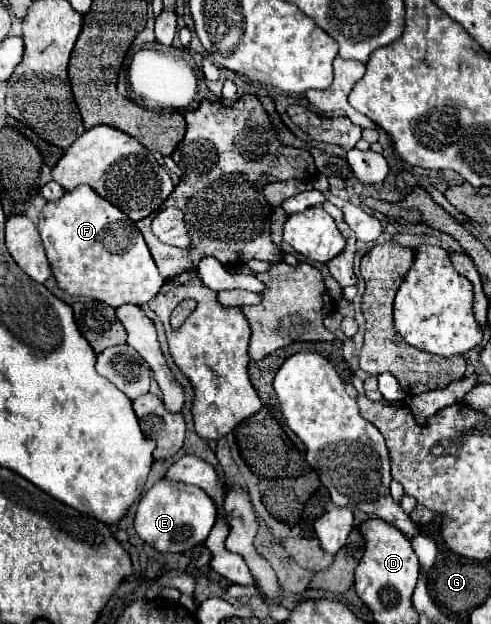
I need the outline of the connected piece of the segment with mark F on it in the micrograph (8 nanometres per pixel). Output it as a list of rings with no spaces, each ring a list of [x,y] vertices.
[[[79,185],[71,193],[65,193],[63,199],[47,203],[37,227],[57,285],[69,295],[91,297],[111,307],[123,303],[145,305],[163,287],[163,277],[137,225],[87,185]]]

